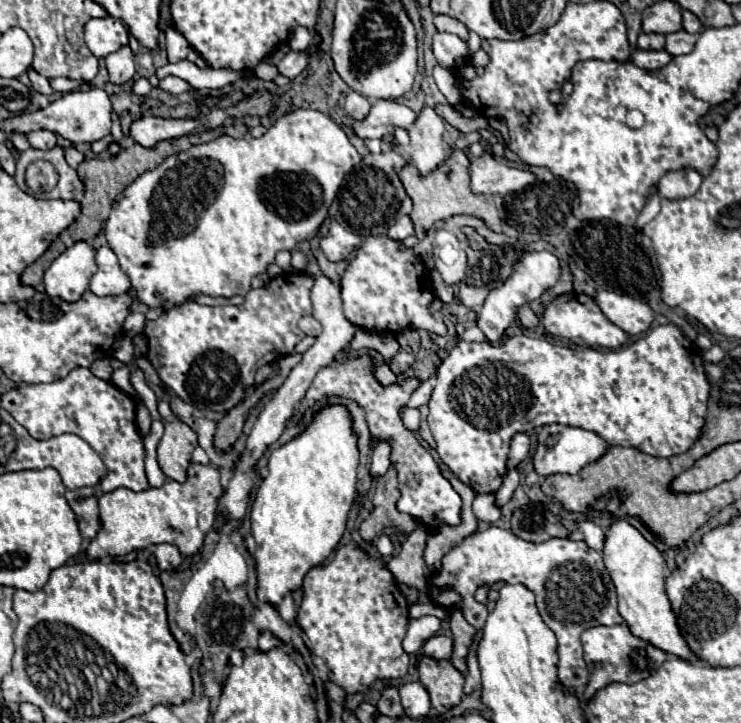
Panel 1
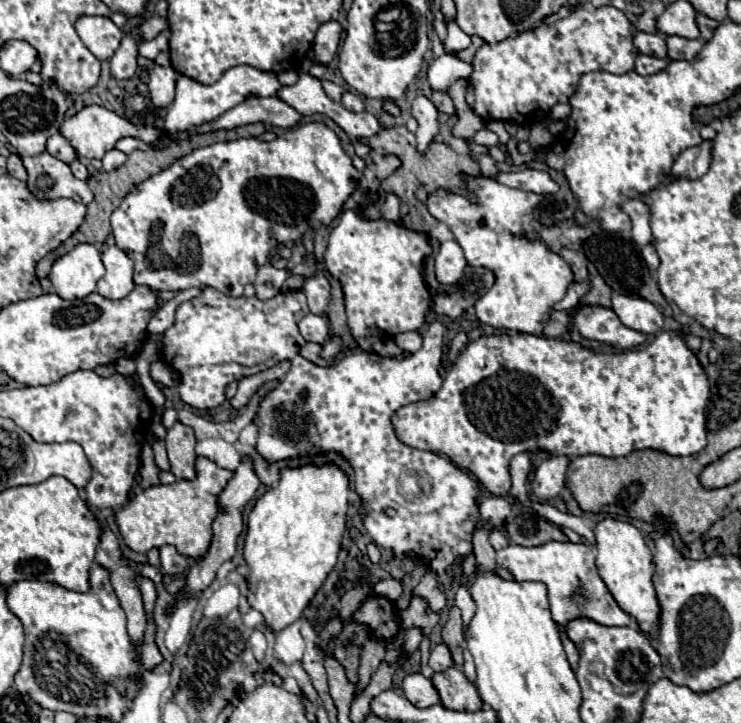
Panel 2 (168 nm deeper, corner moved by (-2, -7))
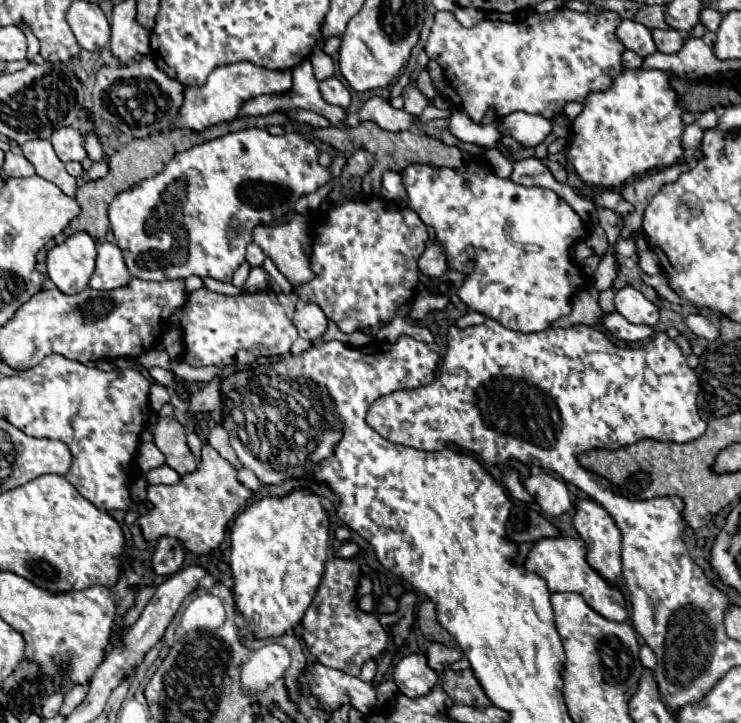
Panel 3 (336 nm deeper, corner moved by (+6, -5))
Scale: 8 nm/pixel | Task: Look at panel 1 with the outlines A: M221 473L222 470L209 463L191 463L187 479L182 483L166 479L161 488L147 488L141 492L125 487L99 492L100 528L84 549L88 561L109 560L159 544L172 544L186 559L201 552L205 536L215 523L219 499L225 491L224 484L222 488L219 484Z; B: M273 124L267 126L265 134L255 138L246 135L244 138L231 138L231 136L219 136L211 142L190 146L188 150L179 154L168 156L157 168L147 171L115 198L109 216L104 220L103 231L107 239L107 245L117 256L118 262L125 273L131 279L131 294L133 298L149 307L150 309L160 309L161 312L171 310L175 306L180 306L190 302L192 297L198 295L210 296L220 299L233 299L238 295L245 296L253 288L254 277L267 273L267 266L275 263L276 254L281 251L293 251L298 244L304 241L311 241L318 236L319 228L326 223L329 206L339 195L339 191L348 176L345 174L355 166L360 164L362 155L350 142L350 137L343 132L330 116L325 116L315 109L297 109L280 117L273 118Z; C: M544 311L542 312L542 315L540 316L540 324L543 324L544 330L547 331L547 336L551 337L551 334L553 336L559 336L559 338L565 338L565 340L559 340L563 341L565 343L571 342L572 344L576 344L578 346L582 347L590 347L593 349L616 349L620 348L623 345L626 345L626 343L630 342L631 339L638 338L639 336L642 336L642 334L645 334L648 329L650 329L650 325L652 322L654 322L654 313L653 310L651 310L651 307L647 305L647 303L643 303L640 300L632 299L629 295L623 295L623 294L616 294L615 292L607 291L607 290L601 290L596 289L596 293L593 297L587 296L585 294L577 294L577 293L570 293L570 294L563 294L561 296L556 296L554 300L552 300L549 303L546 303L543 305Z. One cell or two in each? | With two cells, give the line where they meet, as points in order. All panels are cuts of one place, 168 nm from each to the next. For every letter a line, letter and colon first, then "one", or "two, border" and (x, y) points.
A: one
B: one
C: two, border (593, 297), (592, 299), (599, 310), (631, 338)

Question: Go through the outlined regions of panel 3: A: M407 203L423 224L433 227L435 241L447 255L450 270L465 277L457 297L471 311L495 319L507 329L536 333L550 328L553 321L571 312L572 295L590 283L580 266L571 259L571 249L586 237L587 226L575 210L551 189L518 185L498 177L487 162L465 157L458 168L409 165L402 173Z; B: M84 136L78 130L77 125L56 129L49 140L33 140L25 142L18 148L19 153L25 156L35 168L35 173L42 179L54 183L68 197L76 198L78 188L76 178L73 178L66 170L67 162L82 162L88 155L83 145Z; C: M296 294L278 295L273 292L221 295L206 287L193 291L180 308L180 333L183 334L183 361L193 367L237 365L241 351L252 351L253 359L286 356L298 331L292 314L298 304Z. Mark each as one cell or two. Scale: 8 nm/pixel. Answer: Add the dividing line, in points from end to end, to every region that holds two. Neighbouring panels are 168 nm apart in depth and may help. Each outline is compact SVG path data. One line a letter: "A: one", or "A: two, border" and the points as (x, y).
A: one
B: two, border (50, 140), (54, 153), (65, 163)
C: one

